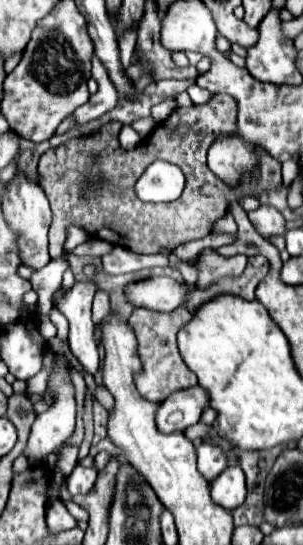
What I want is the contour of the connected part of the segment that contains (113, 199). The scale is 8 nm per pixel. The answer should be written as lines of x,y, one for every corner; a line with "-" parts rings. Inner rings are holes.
215,94
209,104
191,106
191,108
177,108
165,122
161,122
153,130
153,134
147,140
143,140
133,150
123,150
123,146
119,144
117,124
115,124
115,128
113,128
113,124
105,124
97,134
93,134
89,138
77,138
77,140
71,140
67,144
61,144
59,148
53,150
53,158
51,158
51,150
45,152
39,160
39,176
41,176
39,184
41,184
41,188
45,188
45,194
51,202
51,212
53,212
53,222
49,228
49,254
51,254
51,258
59,258
63,254
61,246
67,238
69,226
79,226
89,236
107,240
113,246
129,248
137,254
157,254
163,248
173,250
177,244
199,240
199,238
211,234
215,222
227,214
231,200
239,200
245,194
259,196
263,190
279,188
281,186
281,164
275,158
271,158
263,148
257,148
257,172
255,174
251,172
247,176
249,188
243,186
243,180
239,186
223,184
223,180
217,178
209,170
207,150
221,134
231,134
235,130
235,122
237,122
237,102
227,94
-
155,158
177,164
187,178
187,184
185,184
181,198
177,198
173,204
147,204
135,196
135,190
133,190
135,176
139,176
-
87,168
91,168
91,194
87,196
87,200
83,200
81,198
81,182
83,182
83,170
87,170
-
101,176
105,178
105,186
99,192
95,192
95,182
101,180

